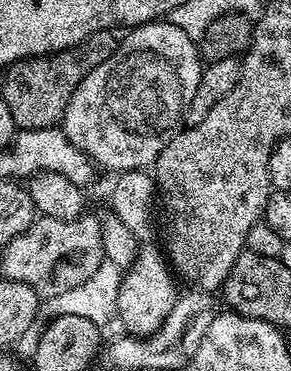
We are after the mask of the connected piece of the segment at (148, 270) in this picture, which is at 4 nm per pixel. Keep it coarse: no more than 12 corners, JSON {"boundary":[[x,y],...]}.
{"boundary":[[121,171],[111,211],[140,245],[117,283],[133,337],[160,330],[179,295],[151,242],[153,177]]}

